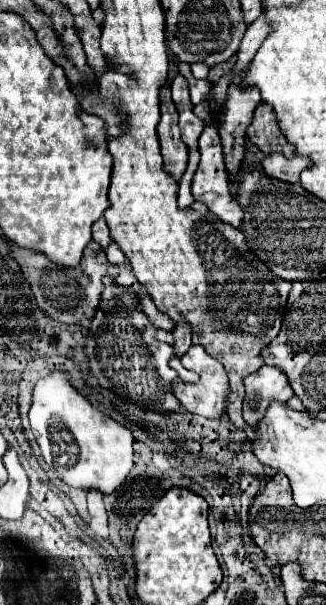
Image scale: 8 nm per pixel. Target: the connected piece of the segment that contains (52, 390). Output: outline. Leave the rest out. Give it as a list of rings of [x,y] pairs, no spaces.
[[[56,369],[36,381],[30,425],[46,465],[56,471],[64,483],[80,489],[98,489],[108,495],[126,481],[134,455],[134,437],[130,429],[98,411],[76,387],[72,387],[64,369]]]

